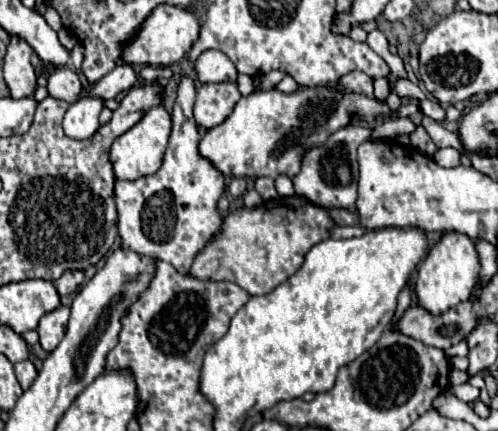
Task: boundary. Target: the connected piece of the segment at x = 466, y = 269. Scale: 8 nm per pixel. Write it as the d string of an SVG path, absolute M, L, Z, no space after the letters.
M446 232L442 240L428 252L424 264L420 266L416 280L414 280L414 292L418 298L418 304L428 310L432 316L444 314L446 310L454 308L456 304L468 300L476 278L480 272L480 262L476 256L474 240L468 236L460 236L458 232Z

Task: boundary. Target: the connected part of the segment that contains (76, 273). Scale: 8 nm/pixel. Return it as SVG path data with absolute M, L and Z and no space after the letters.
M66 270L54 284L60 296L68 296L74 294L84 282L84 272L82 270Z

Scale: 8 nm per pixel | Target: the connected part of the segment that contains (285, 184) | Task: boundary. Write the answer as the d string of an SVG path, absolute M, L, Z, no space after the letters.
M278 176L274 180L274 184L276 184L276 190L278 190L280 196L294 196L296 194L294 186L292 186L292 180L288 176Z

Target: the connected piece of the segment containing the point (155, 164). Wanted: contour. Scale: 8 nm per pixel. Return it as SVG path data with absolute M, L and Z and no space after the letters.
M160 104L160 106L150 108L138 124L134 124L128 132L118 136L112 142L112 148L110 148L110 160L114 164L116 178L136 180L140 176L154 174L162 164L162 156L164 156L164 150L166 150L166 144L168 144L170 130L172 130L172 118L168 114L168 110Z

